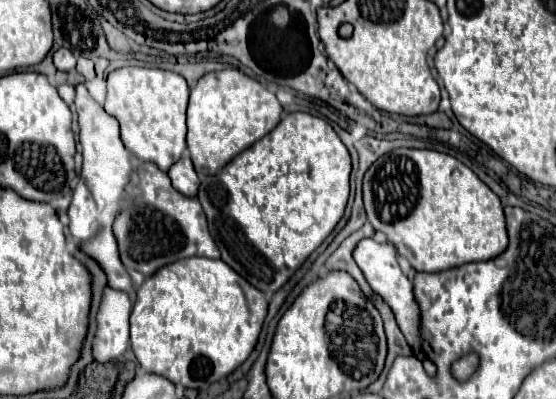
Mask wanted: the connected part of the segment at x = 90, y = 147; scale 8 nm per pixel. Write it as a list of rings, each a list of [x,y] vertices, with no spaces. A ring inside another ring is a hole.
[[[83,84],[77,86],[77,98],[75,108],[79,116],[79,140],[83,146],[83,176],[73,192],[73,202],[69,206],[69,230],[73,236],[73,242],[85,250],[89,256],[93,256],[103,270],[107,272],[109,286],[115,290],[131,292],[133,282],[129,278],[129,272],[119,260],[117,240],[113,236],[113,220],[119,214],[121,198],[125,192],[125,186],[129,184],[133,166],[131,166],[131,152],[123,146],[119,138],[119,124],[113,116],[109,116],[101,104],[97,104],[87,88]]]

